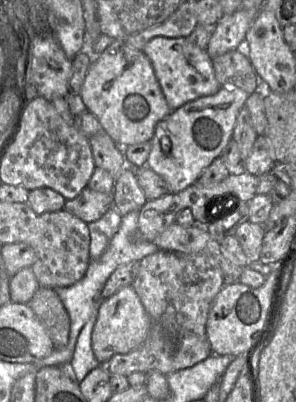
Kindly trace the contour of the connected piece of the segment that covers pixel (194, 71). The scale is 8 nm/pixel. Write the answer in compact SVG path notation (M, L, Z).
M157 36L152 38L142 51L152 64L156 79L171 110L197 98L213 95L221 87L206 49L195 46L187 37Z

